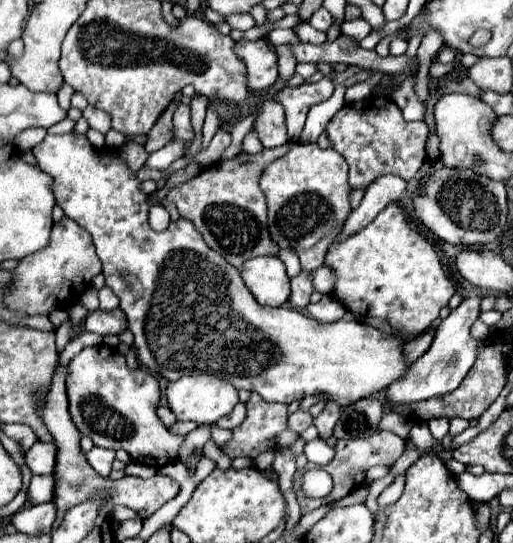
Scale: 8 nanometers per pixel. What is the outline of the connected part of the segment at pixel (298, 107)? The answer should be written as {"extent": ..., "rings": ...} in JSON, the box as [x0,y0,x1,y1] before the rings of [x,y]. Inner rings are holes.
{"extent":[277,77,333,141],"rings":[[[323,77],[317,83],[303,83],[299,87],[285,87],[277,93],[286,115],[287,135],[291,141],[299,141],[307,113],[313,105],[325,101],[333,93],[333,81]]]}

